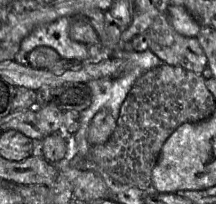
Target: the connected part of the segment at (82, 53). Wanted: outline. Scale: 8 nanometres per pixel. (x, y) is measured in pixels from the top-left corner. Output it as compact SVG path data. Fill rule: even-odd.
M62 17L50 24L35 28L22 40L18 52L23 51L28 56L37 47L47 46L54 49L61 59L87 60L90 57L88 46L69 37L73 19L75 18Z

